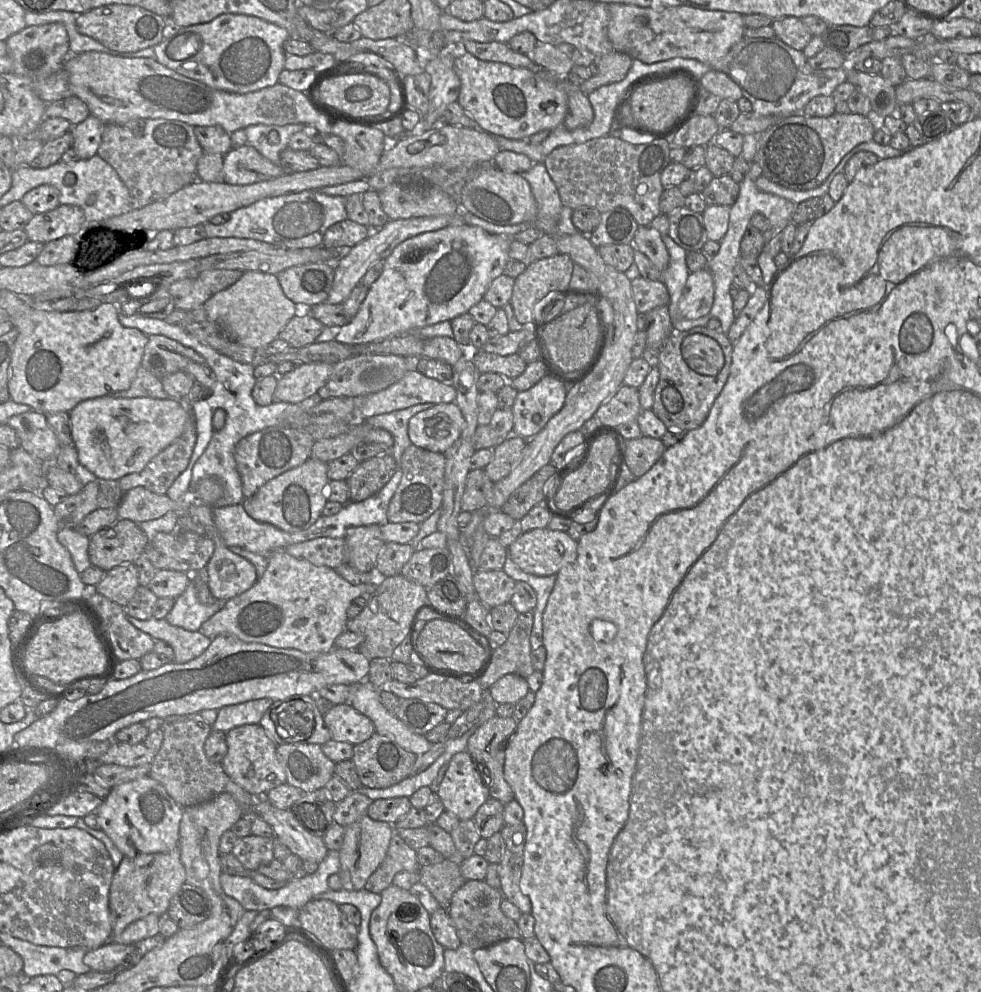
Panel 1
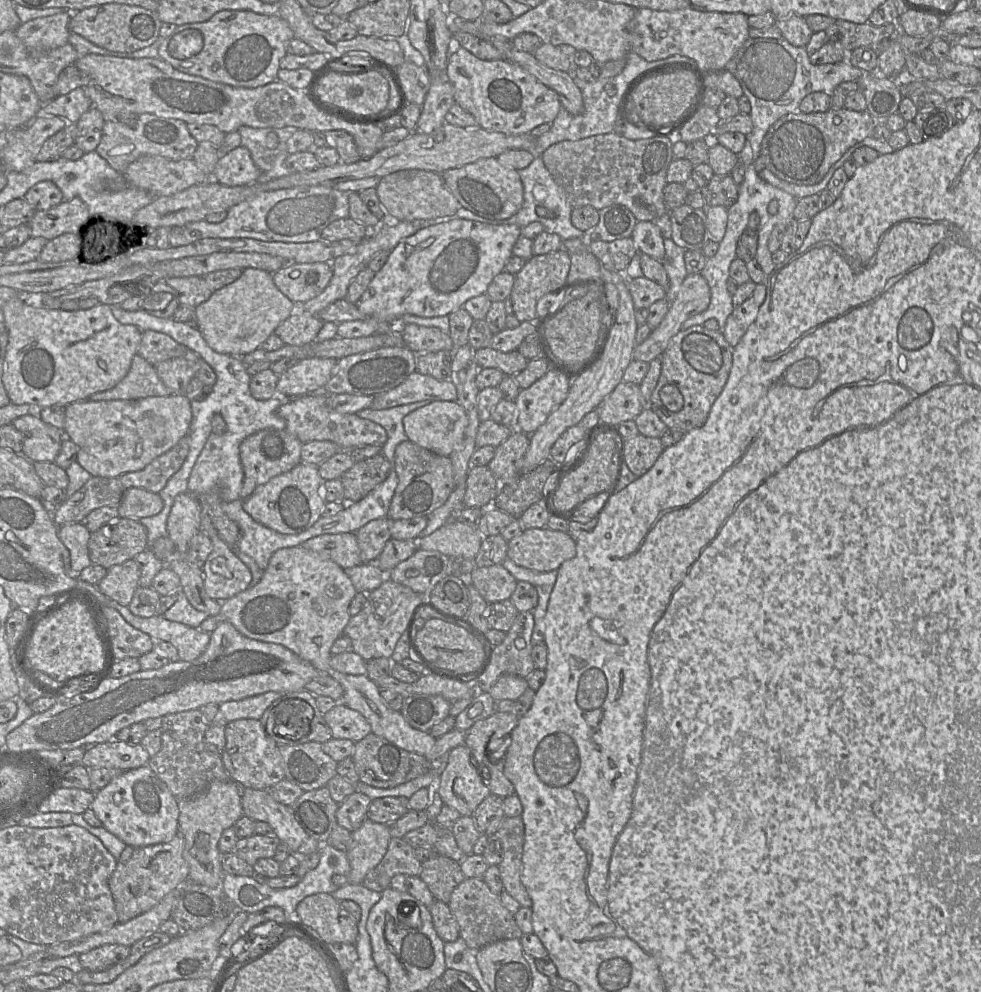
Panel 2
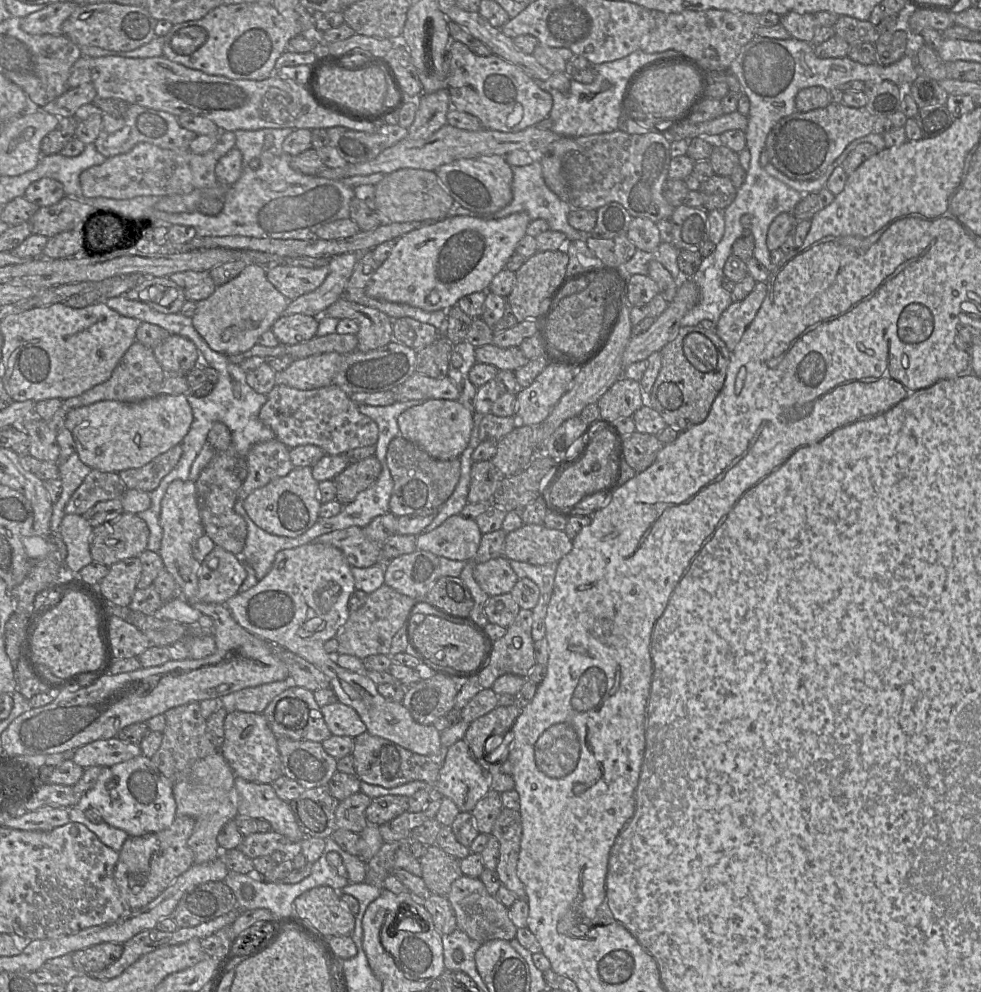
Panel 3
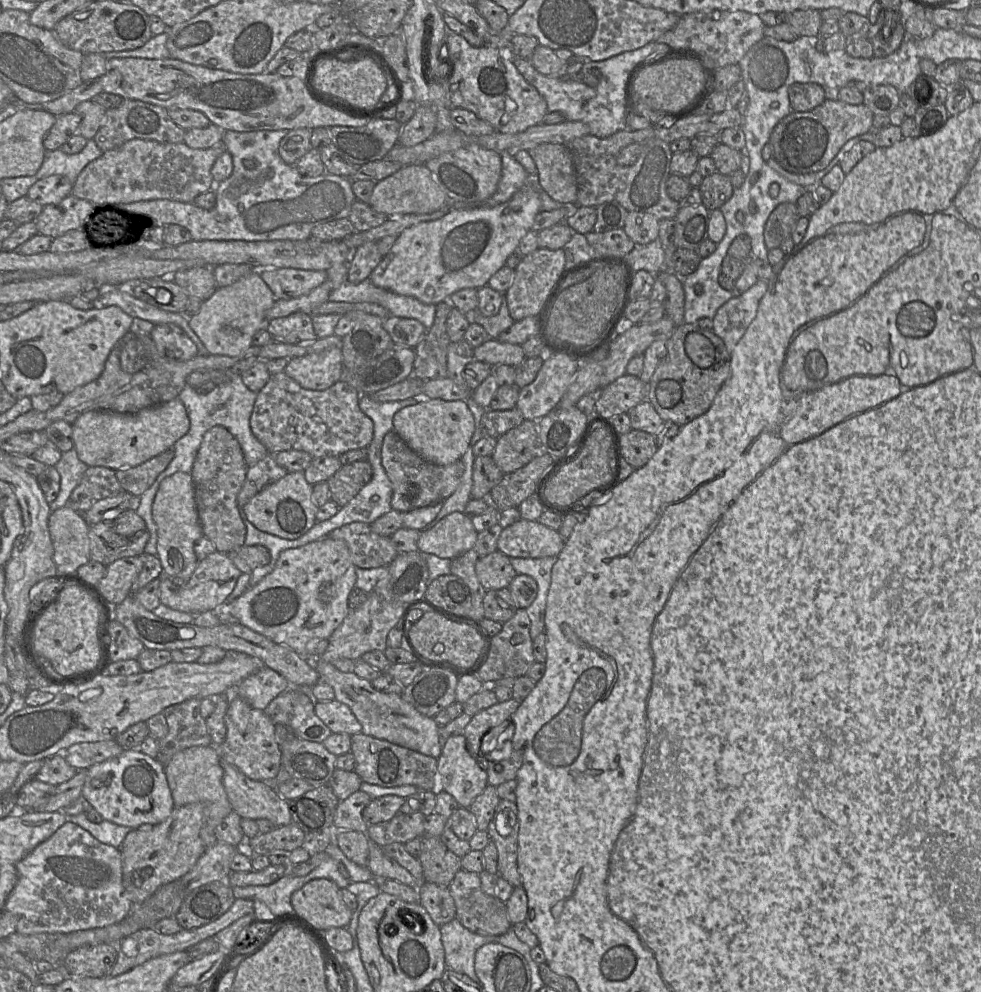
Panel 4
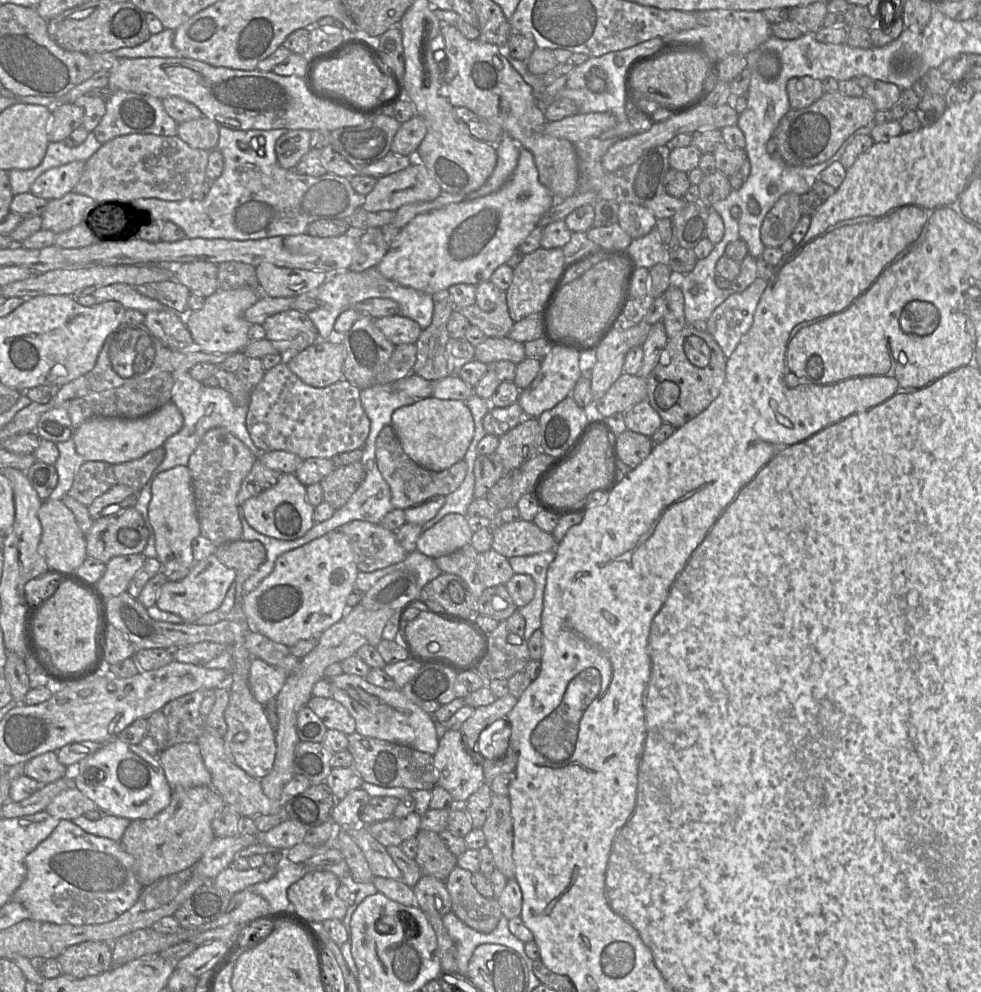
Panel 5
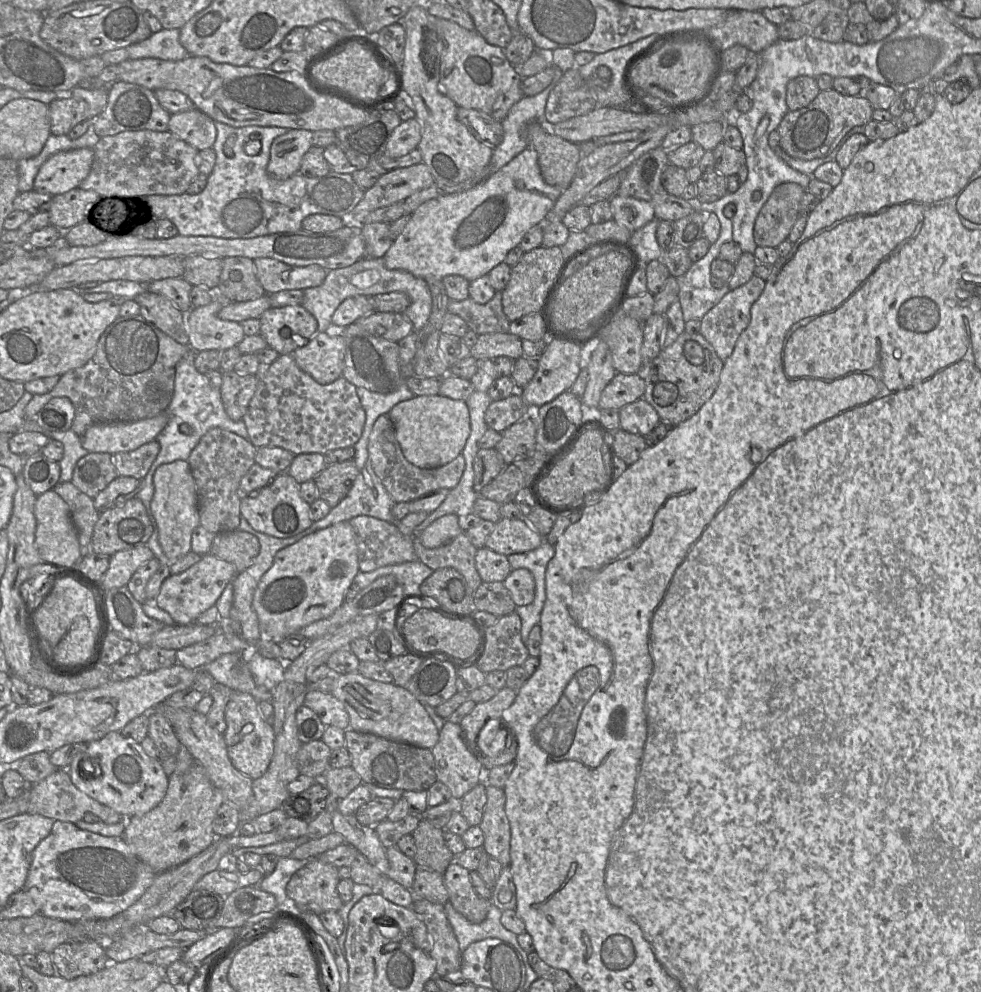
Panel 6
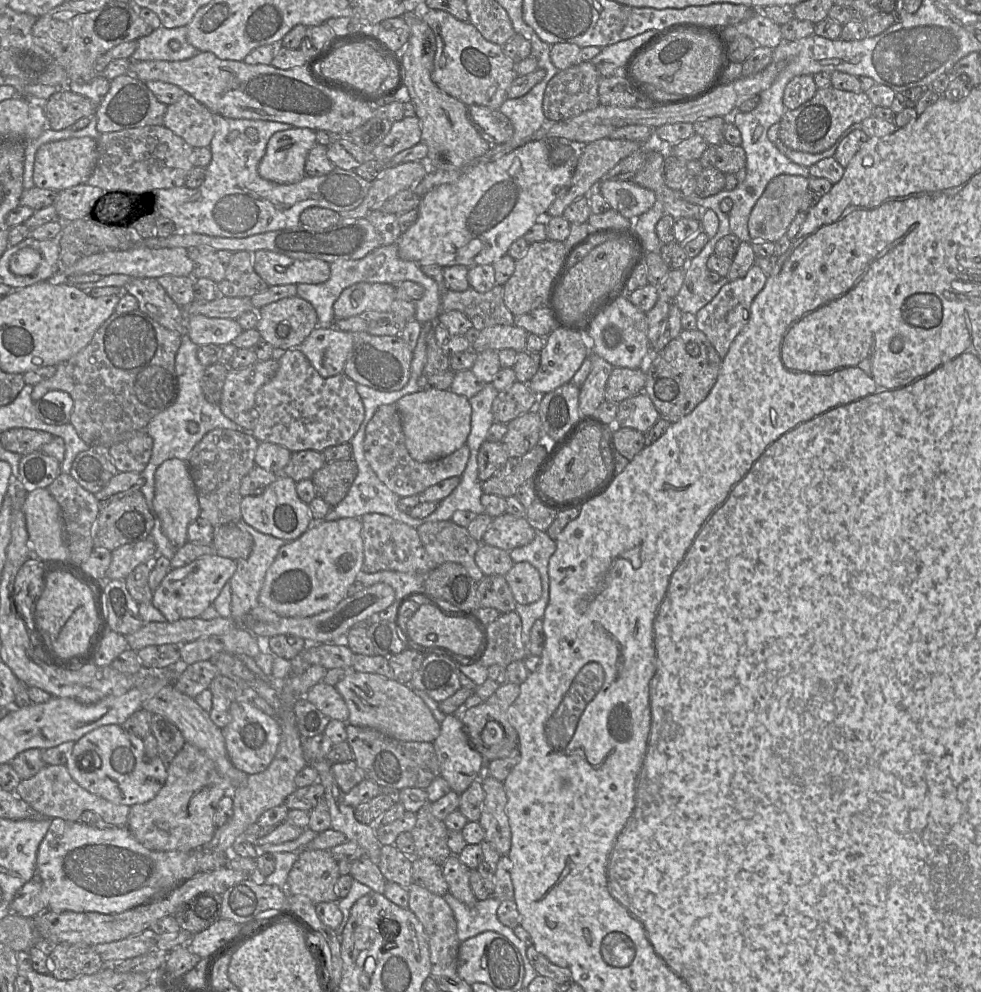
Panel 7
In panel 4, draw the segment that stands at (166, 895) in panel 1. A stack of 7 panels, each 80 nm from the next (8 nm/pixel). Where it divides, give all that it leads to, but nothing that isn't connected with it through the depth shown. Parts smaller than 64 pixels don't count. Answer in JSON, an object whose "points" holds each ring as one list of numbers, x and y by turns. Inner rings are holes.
{"points":[[200,803,174,807,170,816,159,824,143,824,132,829,120,846,123,885,132,904,140,904,160,887,179,880,189,872,206,847,200,837,204,808]]}

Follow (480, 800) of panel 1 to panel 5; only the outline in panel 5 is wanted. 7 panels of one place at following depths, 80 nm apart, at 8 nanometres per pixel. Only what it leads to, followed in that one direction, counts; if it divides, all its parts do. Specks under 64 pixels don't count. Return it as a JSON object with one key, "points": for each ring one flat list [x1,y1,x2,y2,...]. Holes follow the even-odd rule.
{"points":[[448,730,439,740,434,754,438,785,447,790,457,805,485,783,483,768,475,759,460,730]]}

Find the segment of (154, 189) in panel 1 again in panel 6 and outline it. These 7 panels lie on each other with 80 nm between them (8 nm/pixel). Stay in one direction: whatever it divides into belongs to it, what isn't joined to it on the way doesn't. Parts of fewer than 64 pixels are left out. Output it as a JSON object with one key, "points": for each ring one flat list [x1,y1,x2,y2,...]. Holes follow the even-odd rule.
{"points":[[116,81,108,87,108,100,103,112,94,120,94,131,102,138,124,131,168,131,171,114,158,102,155,93,143,86]]}

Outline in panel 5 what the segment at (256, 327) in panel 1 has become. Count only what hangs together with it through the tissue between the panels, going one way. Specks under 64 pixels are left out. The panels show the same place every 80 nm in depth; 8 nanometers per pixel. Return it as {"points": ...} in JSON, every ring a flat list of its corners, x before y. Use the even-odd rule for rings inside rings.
{"points":[[238,288,231,290,218,289,205,298,203,307,186,314,185,324,194,343,205,352,232,354,243,351,250,339,248,331,251,323,245,317,245,311,262,296,259,289]]}

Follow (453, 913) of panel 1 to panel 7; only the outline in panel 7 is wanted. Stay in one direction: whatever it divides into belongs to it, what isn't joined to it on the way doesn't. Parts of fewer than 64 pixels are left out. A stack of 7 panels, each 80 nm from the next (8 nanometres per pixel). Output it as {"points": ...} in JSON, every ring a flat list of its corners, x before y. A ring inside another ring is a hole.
{"points":[[451,854,442,865,448,891,460,902,474,906,478,901,470,886,470,869,458,855]]}

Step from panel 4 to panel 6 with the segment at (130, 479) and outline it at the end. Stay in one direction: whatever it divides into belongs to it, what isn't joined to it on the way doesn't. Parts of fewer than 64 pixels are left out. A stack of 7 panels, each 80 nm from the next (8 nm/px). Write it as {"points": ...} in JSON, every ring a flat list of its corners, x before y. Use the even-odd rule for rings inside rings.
{"points":[[153,440,135,450,115,453,112,459,118,475,143,480,159,451,160,444,157,440]]}

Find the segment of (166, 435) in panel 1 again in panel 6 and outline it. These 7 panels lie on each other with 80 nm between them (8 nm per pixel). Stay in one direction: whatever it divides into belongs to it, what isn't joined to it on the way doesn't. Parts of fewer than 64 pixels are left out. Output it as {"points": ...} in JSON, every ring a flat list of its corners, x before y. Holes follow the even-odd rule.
{"points":[[161,412,155,417,135,422,96,423,86,430,81,437,81,443,88,452,105,452,113,455,132,451,156,440,168,420,167,412]]}

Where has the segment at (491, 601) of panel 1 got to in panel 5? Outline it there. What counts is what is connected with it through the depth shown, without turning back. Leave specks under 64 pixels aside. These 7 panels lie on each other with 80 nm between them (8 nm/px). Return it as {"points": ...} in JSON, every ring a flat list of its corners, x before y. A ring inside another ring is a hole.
{"points":[[493,549,479,554,478,574,485,587,505,585,515,574,509,560]]}

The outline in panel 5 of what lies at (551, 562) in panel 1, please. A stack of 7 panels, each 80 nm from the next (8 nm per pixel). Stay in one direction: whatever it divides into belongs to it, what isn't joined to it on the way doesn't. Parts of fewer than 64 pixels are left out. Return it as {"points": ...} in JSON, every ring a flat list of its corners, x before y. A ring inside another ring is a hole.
{"points":[[520,519,500,525,491,549,508,559,555,550,556,546,552,533,543,531,533,521]]}

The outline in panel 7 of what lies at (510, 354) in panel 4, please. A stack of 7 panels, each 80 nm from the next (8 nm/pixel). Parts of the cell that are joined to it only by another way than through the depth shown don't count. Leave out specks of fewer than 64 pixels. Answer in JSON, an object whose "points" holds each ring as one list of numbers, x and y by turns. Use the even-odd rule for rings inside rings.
{"points":[[495,325,479,332,477,340,472,344,476,353,484,350,499,351,505,348,521,352,526,348,529,333,516,325]]}

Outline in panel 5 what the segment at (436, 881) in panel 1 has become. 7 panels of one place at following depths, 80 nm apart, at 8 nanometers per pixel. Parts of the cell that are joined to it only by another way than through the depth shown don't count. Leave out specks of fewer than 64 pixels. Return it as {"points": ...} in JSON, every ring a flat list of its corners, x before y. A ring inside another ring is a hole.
{"points":[[420,829,416,835,417,853,415,862,422,875,446,881,457,865,457,858,441,839,439,833]]}

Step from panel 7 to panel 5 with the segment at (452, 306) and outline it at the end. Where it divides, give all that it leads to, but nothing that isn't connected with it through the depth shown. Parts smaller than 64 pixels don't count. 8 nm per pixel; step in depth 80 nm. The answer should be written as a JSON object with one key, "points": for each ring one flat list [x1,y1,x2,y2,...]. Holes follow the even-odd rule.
{"points":[[501,292,498,304,492,311,483,311,476,304,456,310,467,318,470,325,478,327,486,337,507,337,514,324,509,315,505,292]]}

